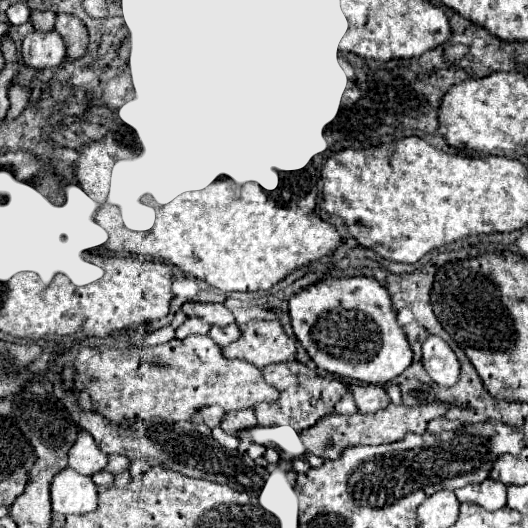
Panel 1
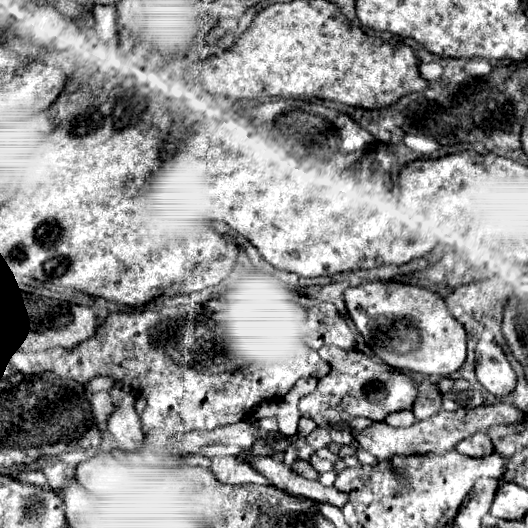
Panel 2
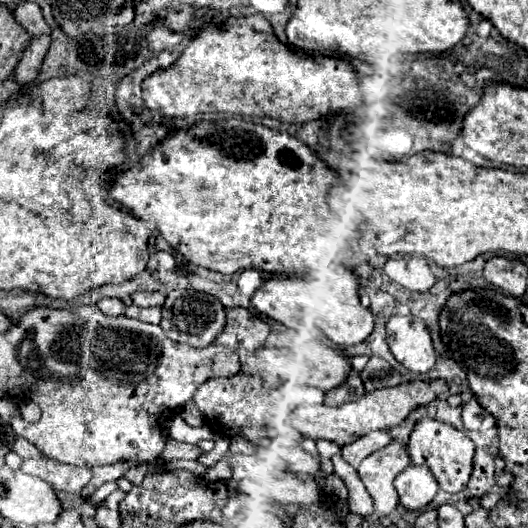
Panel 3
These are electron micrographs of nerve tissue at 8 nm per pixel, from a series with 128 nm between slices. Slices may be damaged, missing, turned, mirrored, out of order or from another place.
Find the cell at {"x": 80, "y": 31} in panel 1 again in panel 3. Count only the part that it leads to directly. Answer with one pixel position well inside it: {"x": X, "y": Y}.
{"x": 29, "y": 71}

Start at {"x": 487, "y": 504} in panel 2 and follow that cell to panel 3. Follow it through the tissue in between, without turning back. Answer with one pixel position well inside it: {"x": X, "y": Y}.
{"x": 378, "y": 470}

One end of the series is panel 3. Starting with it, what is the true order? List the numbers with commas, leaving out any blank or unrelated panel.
3, 2, 1

